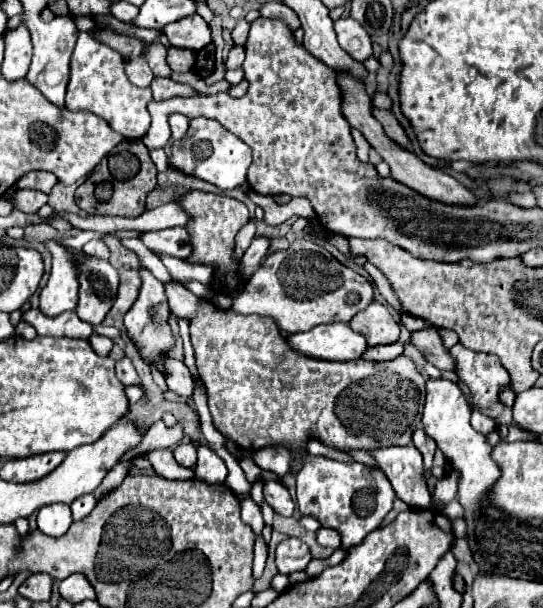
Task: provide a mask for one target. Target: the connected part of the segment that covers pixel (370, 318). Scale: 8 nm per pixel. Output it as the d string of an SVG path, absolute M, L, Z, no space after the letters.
M371 302L365 310L361 310L351 322L351 328L355 328L357 334L365 336L369 346L377 344L393 344L399 338L399 326L389 314L389 310L383 304Z

